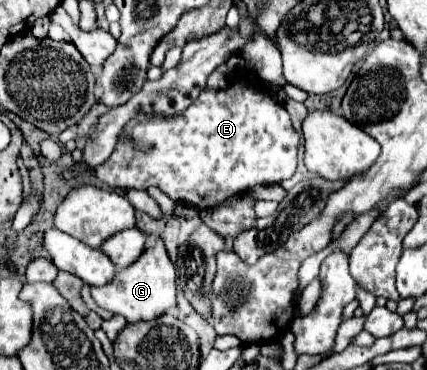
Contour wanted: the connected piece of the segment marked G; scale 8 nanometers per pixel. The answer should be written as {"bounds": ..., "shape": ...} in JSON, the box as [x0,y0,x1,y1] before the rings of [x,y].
{"bounds":[90,239,176,323],"shape":[[[156,239],[154,245],[148,247],[142,253],[142,257],[138,257],[138,261],[134,261],[134,265],[128,265],[126,269],[118,269],[110,285],[90,287],[90,295],[102,309],[122,315],[128,323],[140,319],[150,321],[164,315],[168,309],[176,307],[176,273],[162,239]]]}

